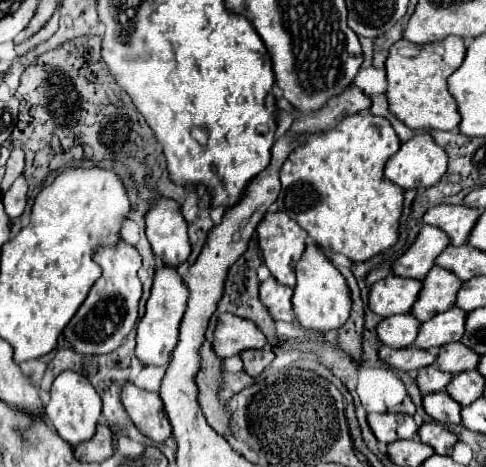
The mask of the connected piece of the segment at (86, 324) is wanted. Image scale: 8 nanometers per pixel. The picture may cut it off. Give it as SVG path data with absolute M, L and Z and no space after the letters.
M120 241L118 247L96 251L94 259L102 267L102 277L94 283L86 301L80 305L62 333L64 341L82 355L104 355L116 351L138 319L138 301L142 295L142 283L136 275L142 259L134 247Z

